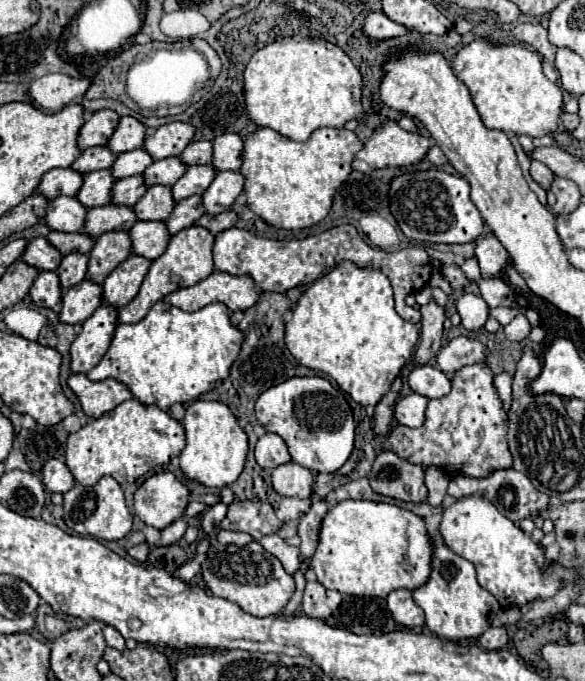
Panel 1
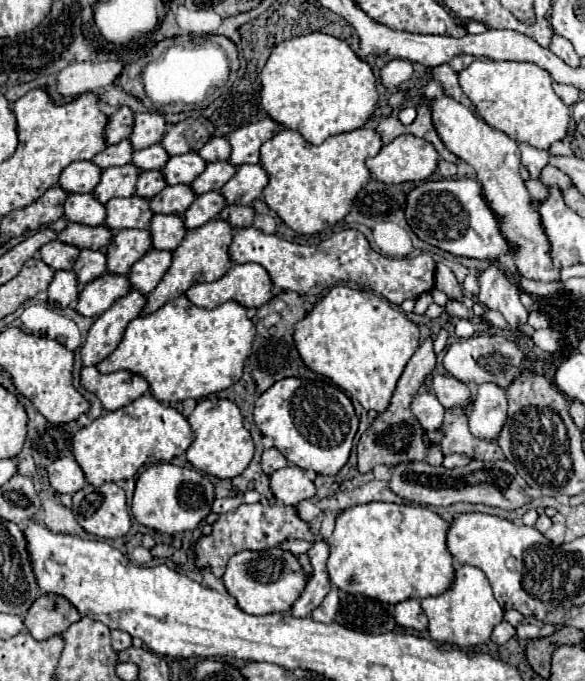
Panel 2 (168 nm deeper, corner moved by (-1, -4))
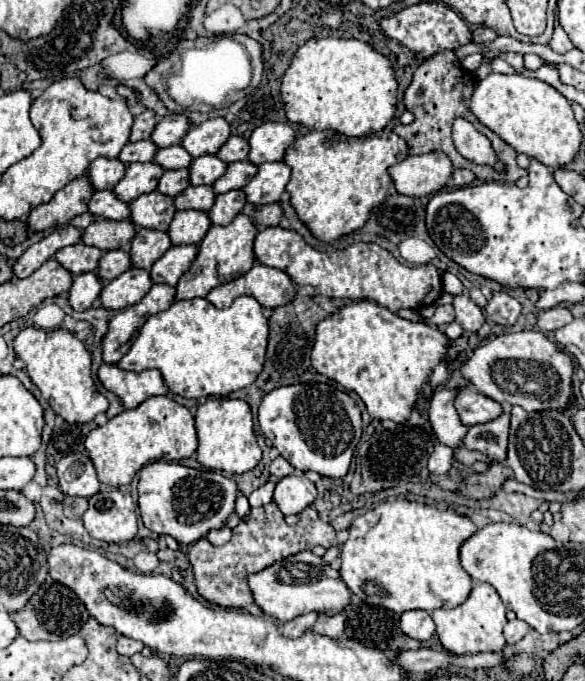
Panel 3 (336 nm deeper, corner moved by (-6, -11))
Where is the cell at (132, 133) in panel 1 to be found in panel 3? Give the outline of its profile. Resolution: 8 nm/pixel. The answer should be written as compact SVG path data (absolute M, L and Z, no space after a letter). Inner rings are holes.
M168 114L156 124L150 140L158 144L158 148L174 146L182 142L188 128L190 128L190 120L186 114Z

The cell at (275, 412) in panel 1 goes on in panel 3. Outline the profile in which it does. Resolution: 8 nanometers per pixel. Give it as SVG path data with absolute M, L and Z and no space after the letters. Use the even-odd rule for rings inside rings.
M292 384L274 388L270 394L262 398L258 408L258 422L264 436L276 446L280 456L284 456L298 470L314 470L322 476L342 478L350 468L350 460L354 448L362 436L362 418L354 398L346 390L338 390L338 386L330 384Z

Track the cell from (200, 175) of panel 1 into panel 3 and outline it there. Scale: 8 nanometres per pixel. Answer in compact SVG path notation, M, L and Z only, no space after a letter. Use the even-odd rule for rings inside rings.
M242 160L242 162L232 162L226 170L226 174L222 178L218 178L212 188L216 194L224 194L224 192L230 192L230 190L236 190L236 188L244 188L258 172L258 166L256 164L250 164L248 160Z

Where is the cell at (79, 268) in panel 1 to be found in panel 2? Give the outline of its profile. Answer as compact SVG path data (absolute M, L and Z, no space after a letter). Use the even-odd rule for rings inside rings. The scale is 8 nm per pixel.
M83 249L73 265L73 273L79 281L79 285L87 285L89 281L101 277L105 273L105 253L93 251L93 249Z

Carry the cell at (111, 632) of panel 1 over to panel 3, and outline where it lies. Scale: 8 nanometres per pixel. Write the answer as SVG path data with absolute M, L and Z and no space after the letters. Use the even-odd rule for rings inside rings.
M118 636L118 652L124 654L124 656L132 656L136 652L140 652L144 648L142 642L136 642L132 638L126 638L126 636Z

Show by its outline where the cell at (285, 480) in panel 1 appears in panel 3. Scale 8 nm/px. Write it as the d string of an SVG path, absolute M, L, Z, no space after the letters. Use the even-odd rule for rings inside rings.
M298 476L282 478L274 490L274 502L284 516L300 514L306 506L316 500L316 496L316 486L310 480Z

